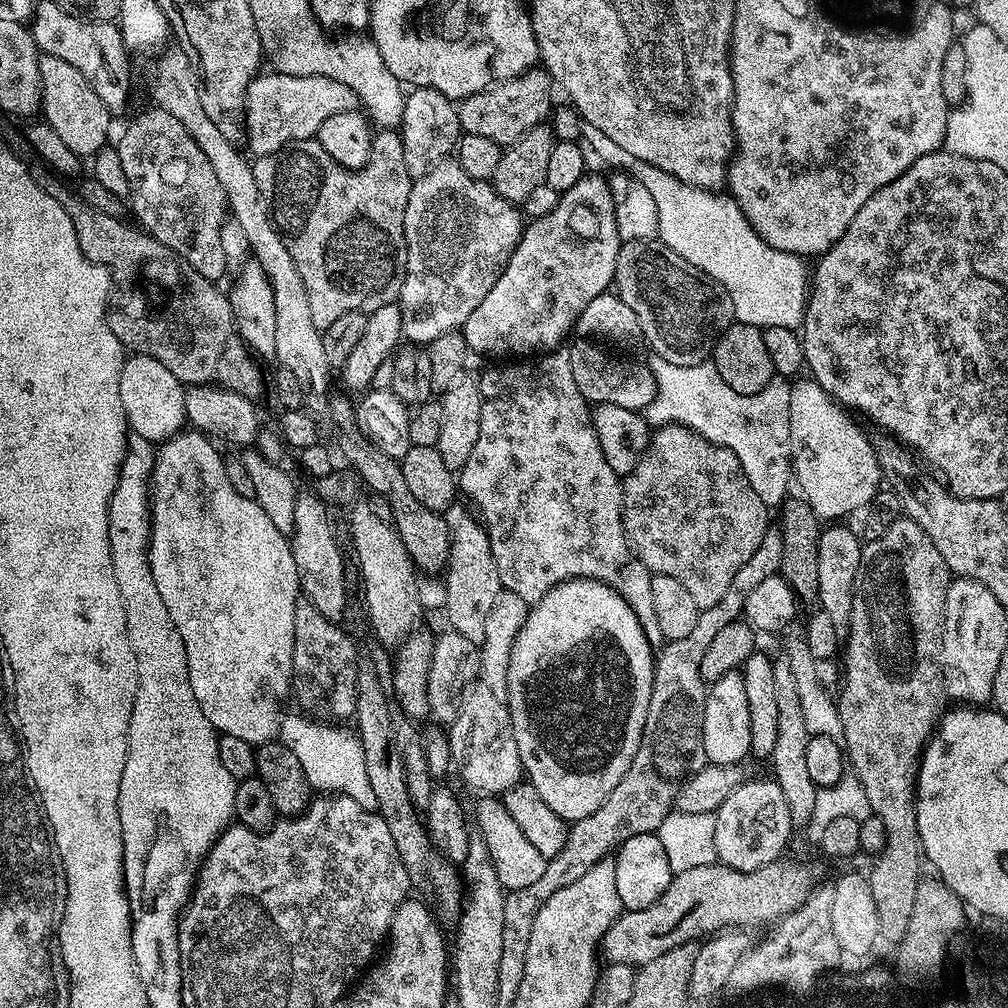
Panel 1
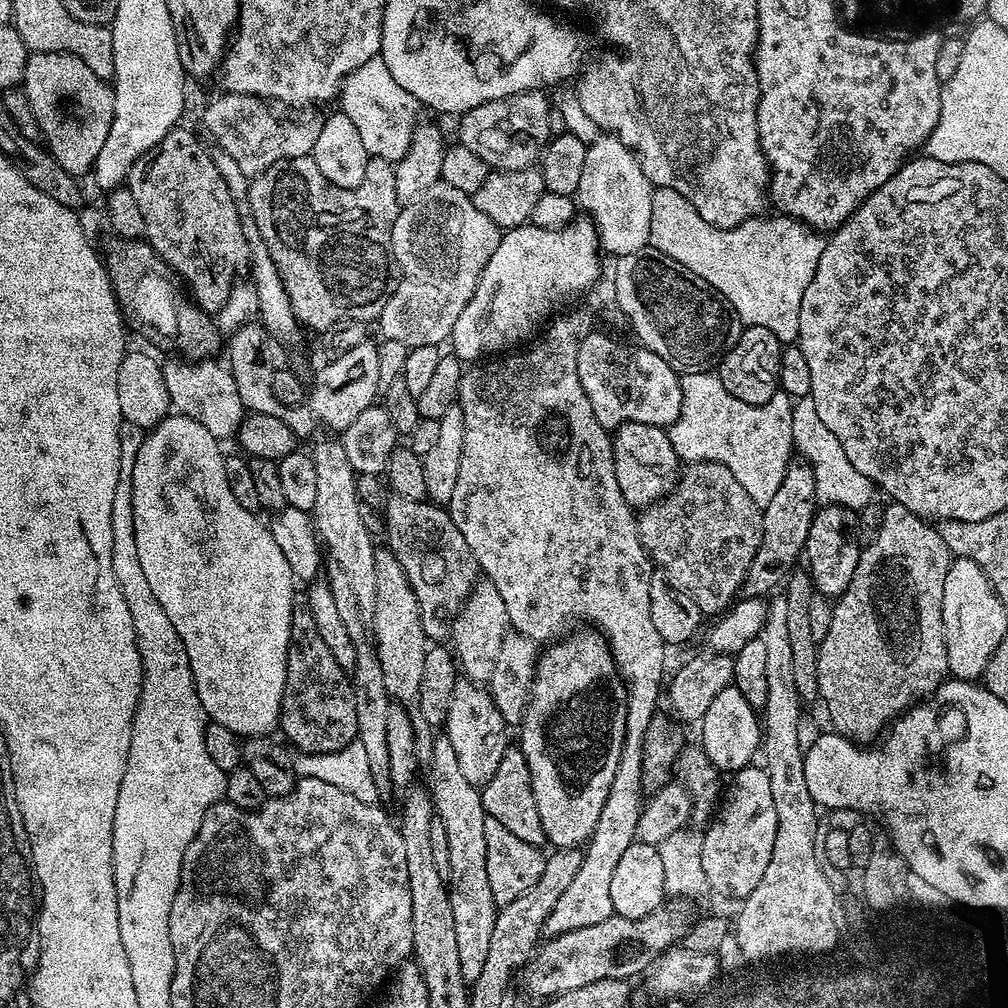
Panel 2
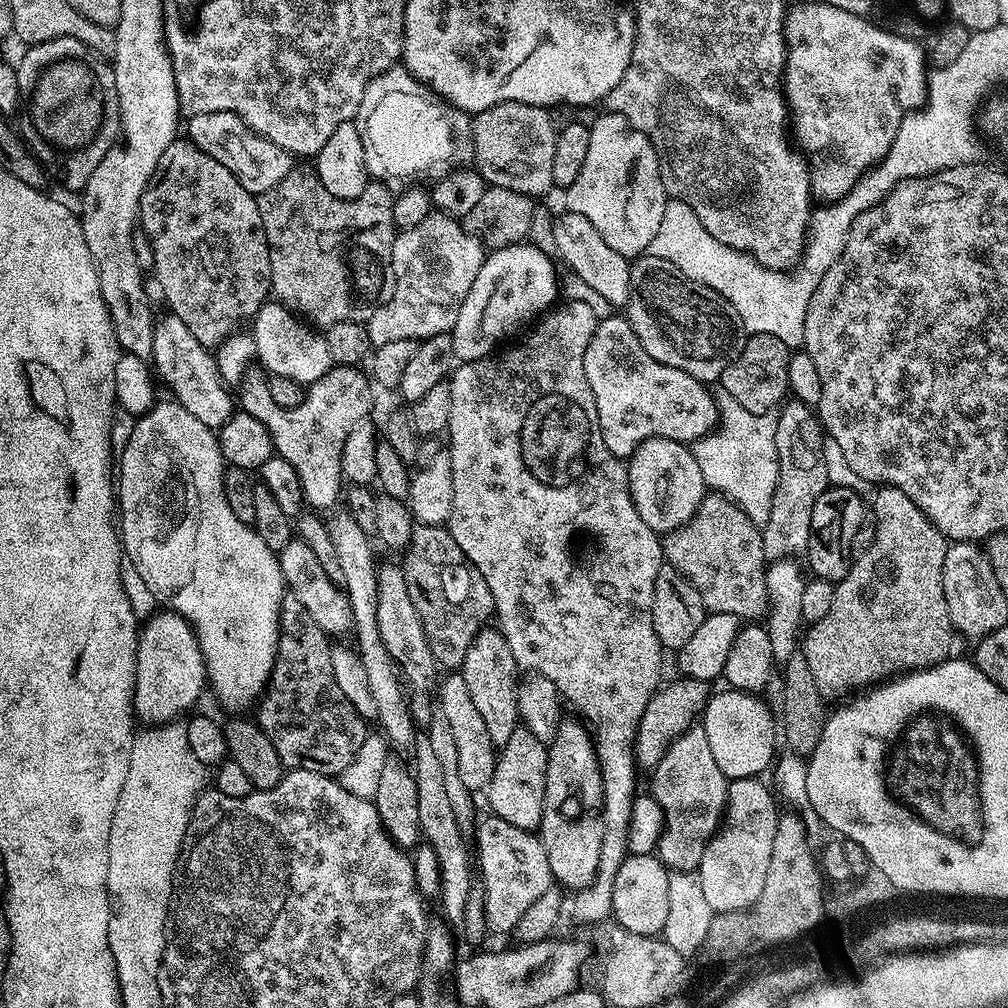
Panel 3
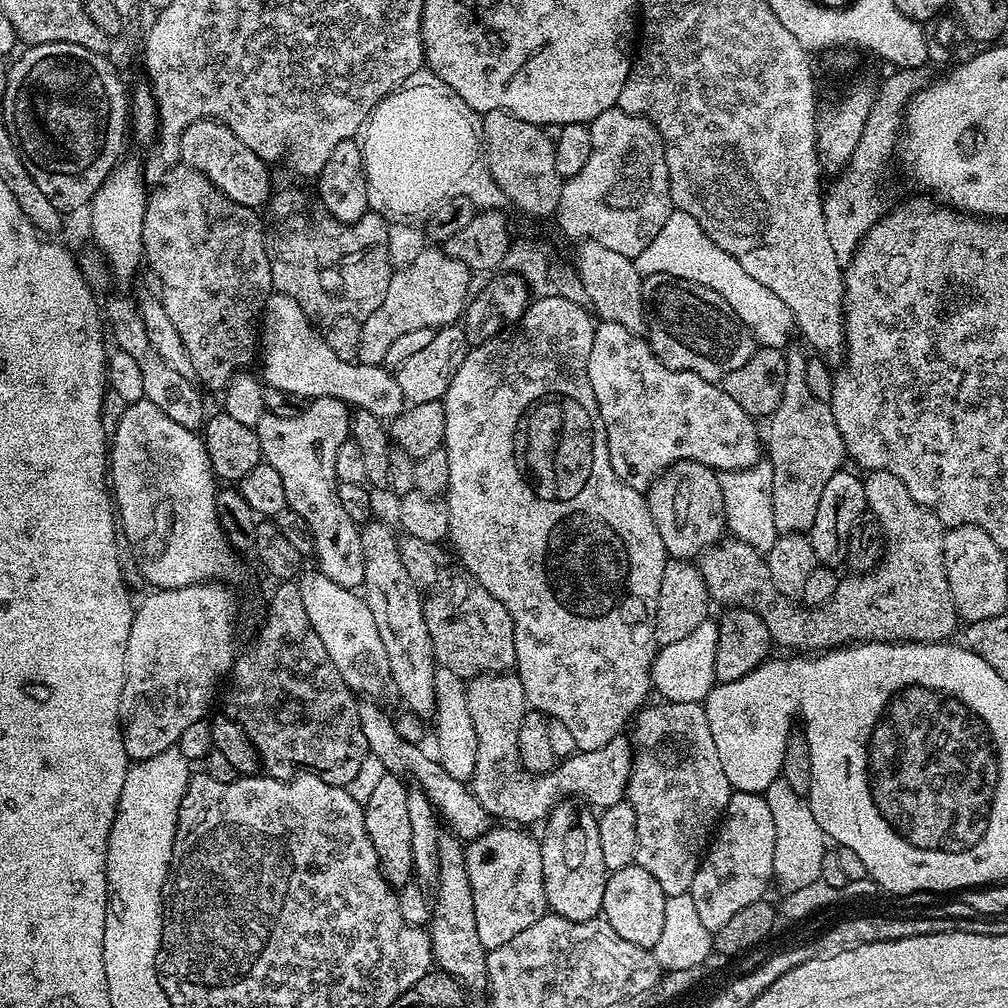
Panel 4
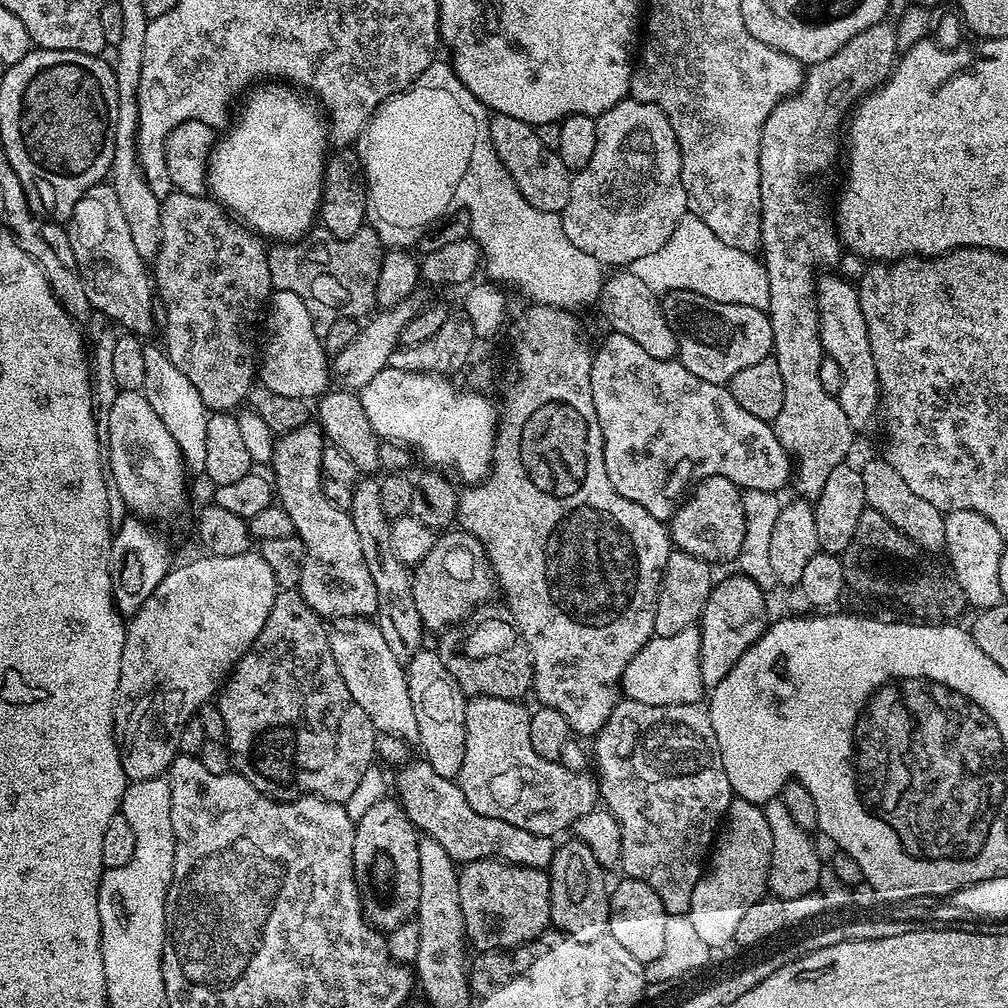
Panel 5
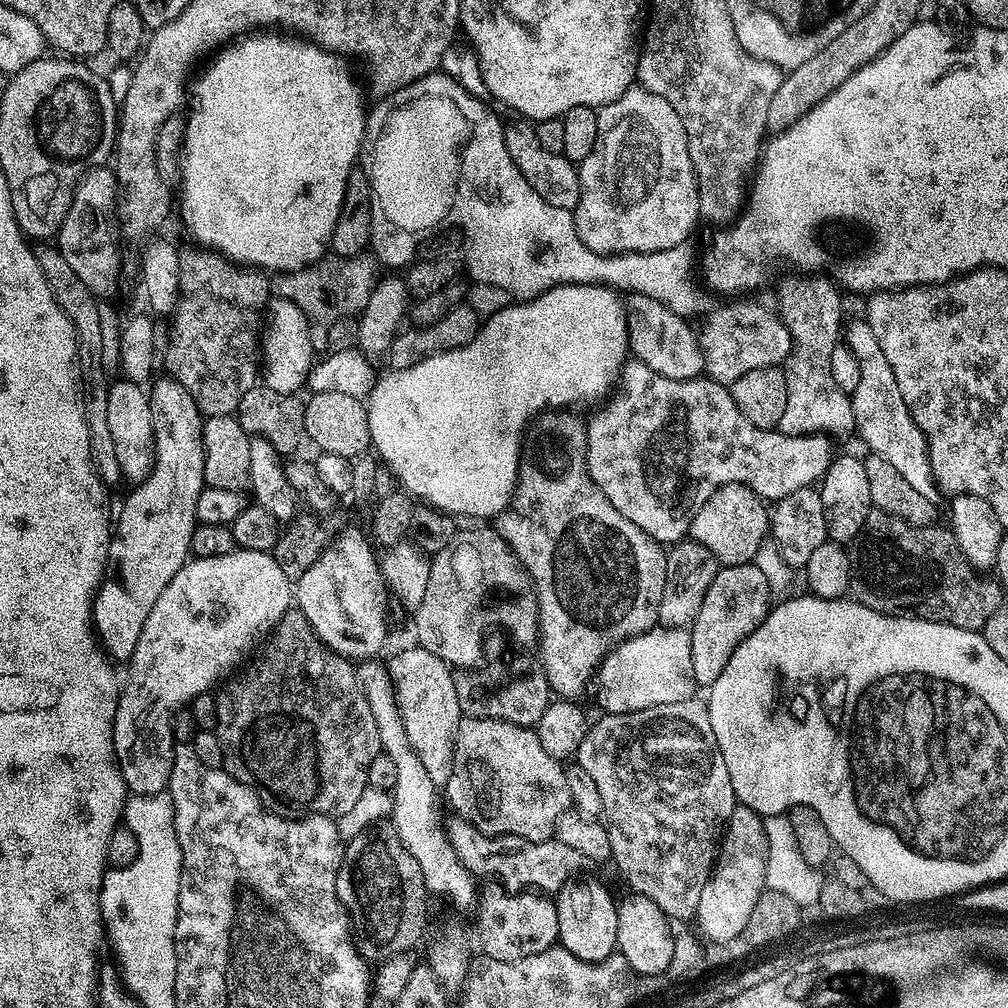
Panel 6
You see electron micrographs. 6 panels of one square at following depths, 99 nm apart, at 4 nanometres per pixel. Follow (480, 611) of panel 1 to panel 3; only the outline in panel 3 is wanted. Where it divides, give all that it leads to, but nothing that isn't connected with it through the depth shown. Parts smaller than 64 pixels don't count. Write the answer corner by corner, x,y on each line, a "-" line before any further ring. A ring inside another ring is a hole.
485,627
479,632
466,650
464,663
460,665
458,674
466,678
466,690
470,690
473,700
486,731
490,733
490,742
502,746
510,734
518,727
518,713
516,711
516,689
518,687
518,669
514,662
514,654
510,654
510,646
506,646
506,638
495,627

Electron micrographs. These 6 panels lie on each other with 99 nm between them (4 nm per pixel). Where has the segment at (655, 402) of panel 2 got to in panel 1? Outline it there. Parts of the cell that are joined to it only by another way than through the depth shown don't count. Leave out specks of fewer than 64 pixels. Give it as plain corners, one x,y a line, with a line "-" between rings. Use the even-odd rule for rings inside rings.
576,338
572,341
573,344
569,343
566,348
570,354
570,371
574,374
574,383
578,385
578,390
589,405
609,404
644,410
647,404
649,407
655,401
656,379
652,376
652,369
647,363
619,360
607,352
607,347
601,346
592,338

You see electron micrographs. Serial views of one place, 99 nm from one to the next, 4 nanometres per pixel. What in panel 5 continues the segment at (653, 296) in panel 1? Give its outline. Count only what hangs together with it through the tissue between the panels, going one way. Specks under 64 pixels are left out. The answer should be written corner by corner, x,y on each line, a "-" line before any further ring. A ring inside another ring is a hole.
690,290
663,293
662,307
676,335
678,363
699,380
727,385
738,370
772,356
772,327
765,309
714,302

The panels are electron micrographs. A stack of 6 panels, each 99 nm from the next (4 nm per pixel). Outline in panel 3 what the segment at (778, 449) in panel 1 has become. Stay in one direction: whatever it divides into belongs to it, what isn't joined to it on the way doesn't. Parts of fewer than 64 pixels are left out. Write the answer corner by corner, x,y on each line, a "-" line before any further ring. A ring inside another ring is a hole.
723,390
717,391
715,398
718,427
702,439
695,441
691,445
692,453
695,454
698,466
702,469
705,485
719,495
728,497
744,511
746,518
750,518
750,522
763,526
770,518
770,506
778,482
778,446
774,446
777,413
770,411
766,414
750,414
746,406
738,406
738,402
734,402
734,398
730,398
730,394

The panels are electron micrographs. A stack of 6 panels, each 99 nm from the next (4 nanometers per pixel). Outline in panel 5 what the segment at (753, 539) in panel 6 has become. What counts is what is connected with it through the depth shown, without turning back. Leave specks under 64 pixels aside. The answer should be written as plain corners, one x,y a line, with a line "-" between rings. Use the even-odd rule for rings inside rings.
711,476
699,481
687,493
670,521
670,539
679,551
694,558
702,558
707,564
719,566
723,560
735,561
742,550
742,538
746,538
746,514
742,489
730,482
730,478

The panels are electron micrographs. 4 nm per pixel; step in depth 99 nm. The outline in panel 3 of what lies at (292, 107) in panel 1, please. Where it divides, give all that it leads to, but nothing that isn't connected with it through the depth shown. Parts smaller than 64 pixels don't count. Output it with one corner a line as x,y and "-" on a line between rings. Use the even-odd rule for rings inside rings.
229,112
198,114
197,116
187,117
186,128
187,124
187,139
196,144
198,150
202,150
210,158
214,158
214,162
220,162
222,166
226,166
226,170
230,170
230,174
234,174
234,178
238,178
238,182
242,182
242,186
247,192
259,194
269,191
272,187
276,187
278,182
281,182
282,178
294,168
293,157
289,156
286,150
274,146
269,140
265,140
263,136
257,136
255,132
251,132
234,114

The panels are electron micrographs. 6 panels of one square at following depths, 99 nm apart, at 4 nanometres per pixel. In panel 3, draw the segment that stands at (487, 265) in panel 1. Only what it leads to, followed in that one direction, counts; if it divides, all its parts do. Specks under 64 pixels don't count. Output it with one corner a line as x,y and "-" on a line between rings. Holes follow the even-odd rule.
435,210
422,218
418,226
403,229
393,243
393,294
366,321
373,348
402,338
419,342
443,332
451,333
458,310
466,302
478,270
482,270
485,255
484,245
461,221

